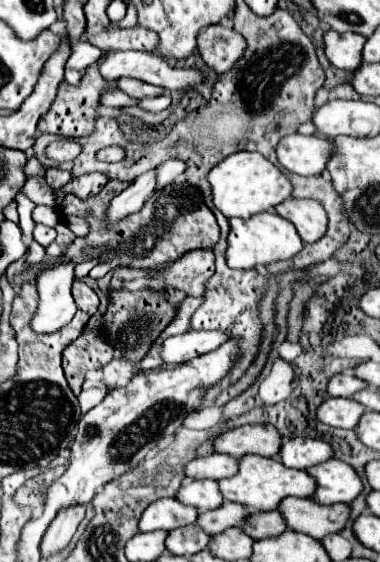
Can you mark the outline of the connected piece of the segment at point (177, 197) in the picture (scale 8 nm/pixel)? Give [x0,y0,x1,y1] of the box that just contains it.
[49,179,219,269]

